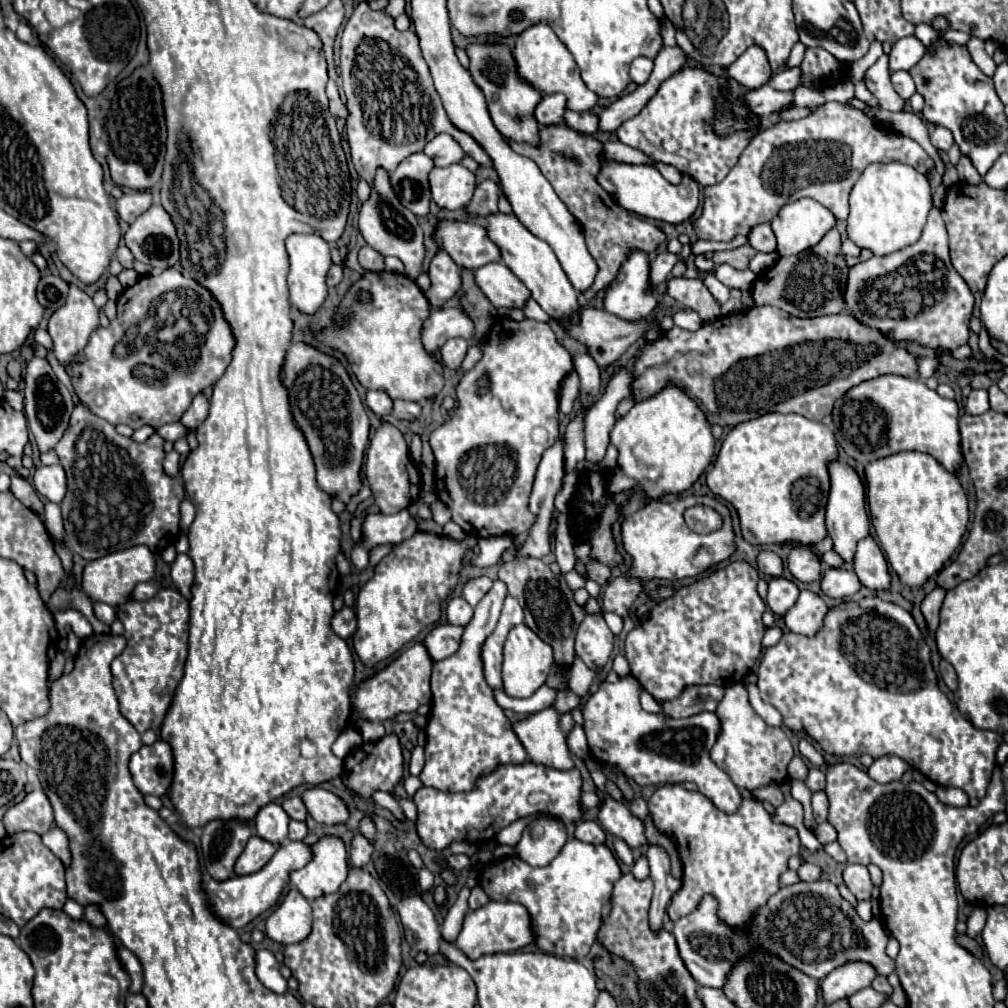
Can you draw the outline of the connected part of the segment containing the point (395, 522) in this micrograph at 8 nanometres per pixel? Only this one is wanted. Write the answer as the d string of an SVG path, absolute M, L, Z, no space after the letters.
M407 509L383 515L383 513L367 513L361 525L361 541L355 543L351 551L351 561L355 567L369 565L369 551L377 545L385 543L403 543L411 539L417 531L417 521L407 513Z

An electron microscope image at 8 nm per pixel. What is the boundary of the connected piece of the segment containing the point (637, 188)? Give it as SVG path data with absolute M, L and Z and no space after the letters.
M605 161L597 179L607 193L617 195L615 201L621 207L641 217L667 221L671 225L681 225L683 221L691 219L699 207L699 187L697 187L697 181L691 179L689 175L685 175L679 185L673 185L665 181L661 173L649 165L627 165L627 163Z

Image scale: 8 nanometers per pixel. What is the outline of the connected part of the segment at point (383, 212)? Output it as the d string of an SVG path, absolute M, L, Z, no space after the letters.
M379 167L379 171L375 173L371 195L367 201L363 201L363 205L359 209L359 231L361 231L363 239L367 241L367 245L371 245L383 257L387 257L387 255L399 257L405 265L405 275L409 279L417 279L423 257L425 257L423 231L417 223L417 217L399 203L395 191L391 187L391 181L389 181L389 171L383 171L383 167Z

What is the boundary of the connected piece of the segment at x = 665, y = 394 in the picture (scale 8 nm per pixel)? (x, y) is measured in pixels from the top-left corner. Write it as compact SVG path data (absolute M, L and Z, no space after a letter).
M665 387L655 397L635 403L625 417L617 419L611 443L619 451L617 467L639 483L647 501L687 491L707 469L715 453L715 439L703 411L679 387Z

